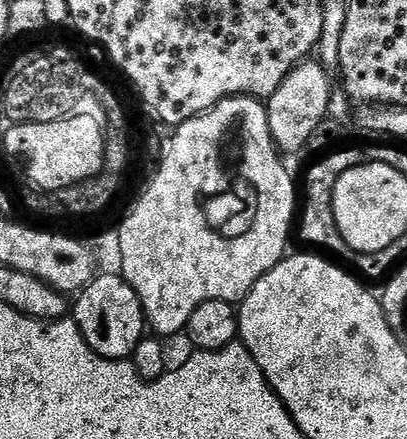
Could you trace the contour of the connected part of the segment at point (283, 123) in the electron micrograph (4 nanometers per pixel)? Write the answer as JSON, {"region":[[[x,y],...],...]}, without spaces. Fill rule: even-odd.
{"region":[[[318,62],[298,64],[281,86],[266,101],[269,130],[276,148],[280,153],[303,152],[309,142],[309,136],[317,129],[322,120],[328,119],[327,107],[331,104],[332,77]],[[312,63],[312,64],[311,64]]]}

